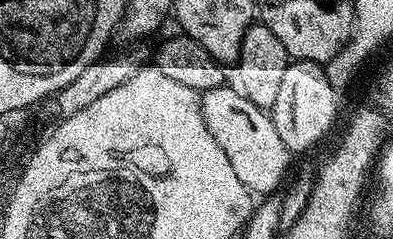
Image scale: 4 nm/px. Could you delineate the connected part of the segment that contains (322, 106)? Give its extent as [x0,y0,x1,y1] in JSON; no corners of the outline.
[271,60,338,154]

